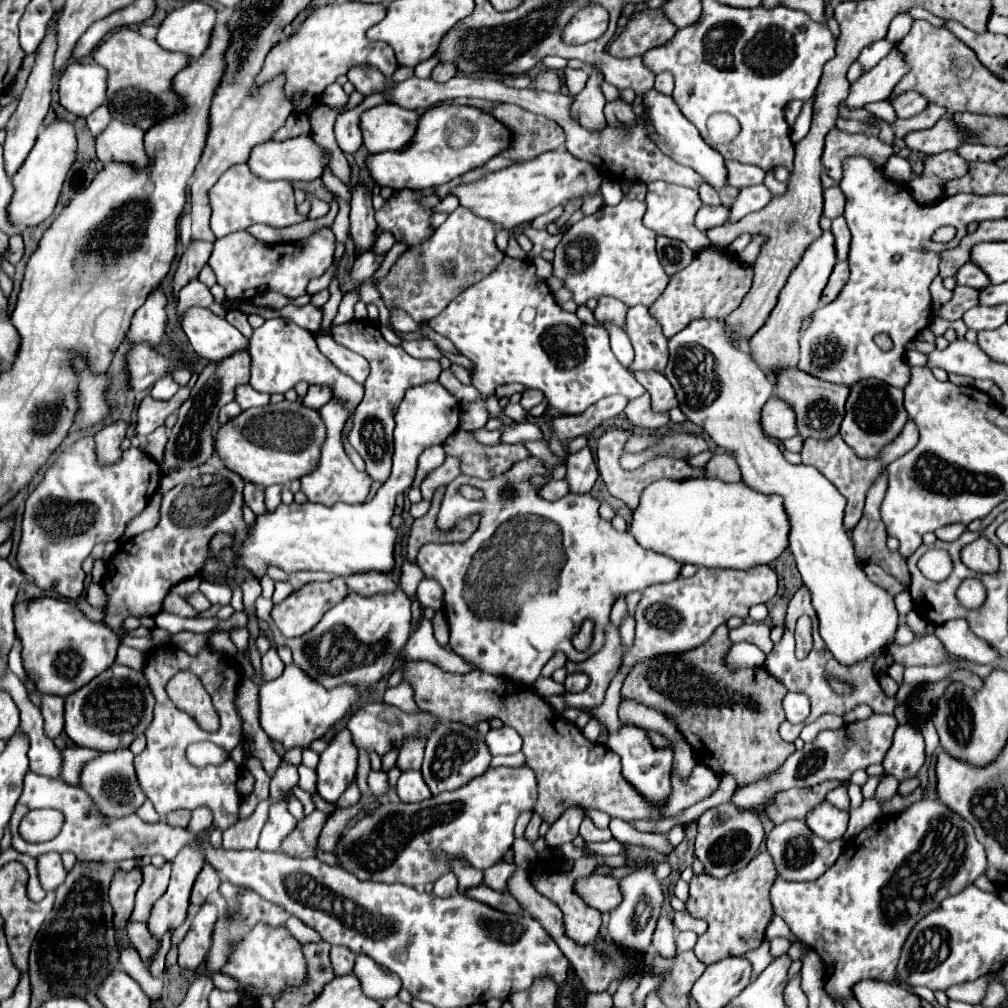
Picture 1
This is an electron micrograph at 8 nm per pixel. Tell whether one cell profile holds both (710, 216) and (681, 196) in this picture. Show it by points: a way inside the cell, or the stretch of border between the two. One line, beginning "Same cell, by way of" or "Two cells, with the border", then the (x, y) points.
Two cells, with the border (704, 204), (699, 209), (699, 211), (697, 211), (694, 222), (695, 227), (697, 227), (698, 230), (706, 232)

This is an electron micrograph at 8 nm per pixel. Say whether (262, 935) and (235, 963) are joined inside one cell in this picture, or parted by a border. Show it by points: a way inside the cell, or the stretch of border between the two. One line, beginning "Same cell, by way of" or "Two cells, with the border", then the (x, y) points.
Same cell, by way of (249, 949)

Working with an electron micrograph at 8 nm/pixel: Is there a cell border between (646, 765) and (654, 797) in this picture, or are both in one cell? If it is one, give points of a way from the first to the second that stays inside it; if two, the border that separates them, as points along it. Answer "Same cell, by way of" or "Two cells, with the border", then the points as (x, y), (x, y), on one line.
Same cell, by way of (633, 765), (640, 779)

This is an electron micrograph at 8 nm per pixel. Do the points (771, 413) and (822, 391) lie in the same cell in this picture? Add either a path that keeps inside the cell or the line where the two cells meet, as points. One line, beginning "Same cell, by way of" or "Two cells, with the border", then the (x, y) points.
Two cells, with the border (774, 394), (781, 401), (785, 401), (786, 404), (789, 404), (790, 408), (793, 409), (795, 416), (795, 428), (797, 430), (798, 435)

